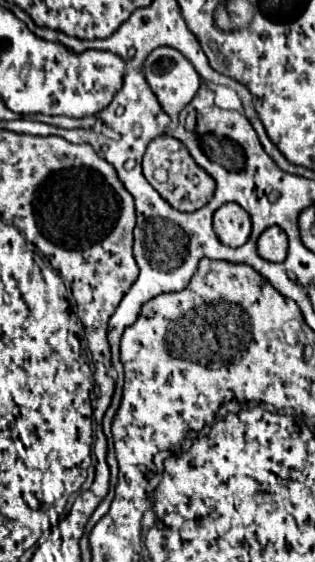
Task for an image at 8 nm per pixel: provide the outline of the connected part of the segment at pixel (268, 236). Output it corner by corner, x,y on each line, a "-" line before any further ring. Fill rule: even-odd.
268,227
258,239
258,253
262,259
282,263
288,253
288,237
280,227

